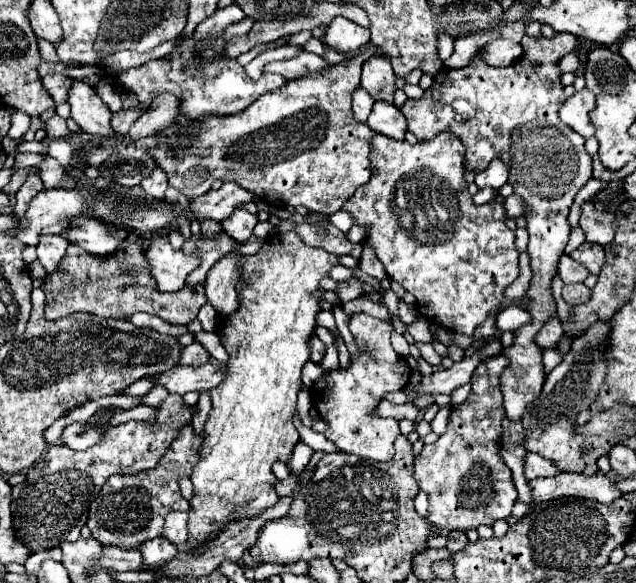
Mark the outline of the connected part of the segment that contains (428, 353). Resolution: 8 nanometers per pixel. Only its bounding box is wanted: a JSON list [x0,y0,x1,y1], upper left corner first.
[417,344,441,366]

